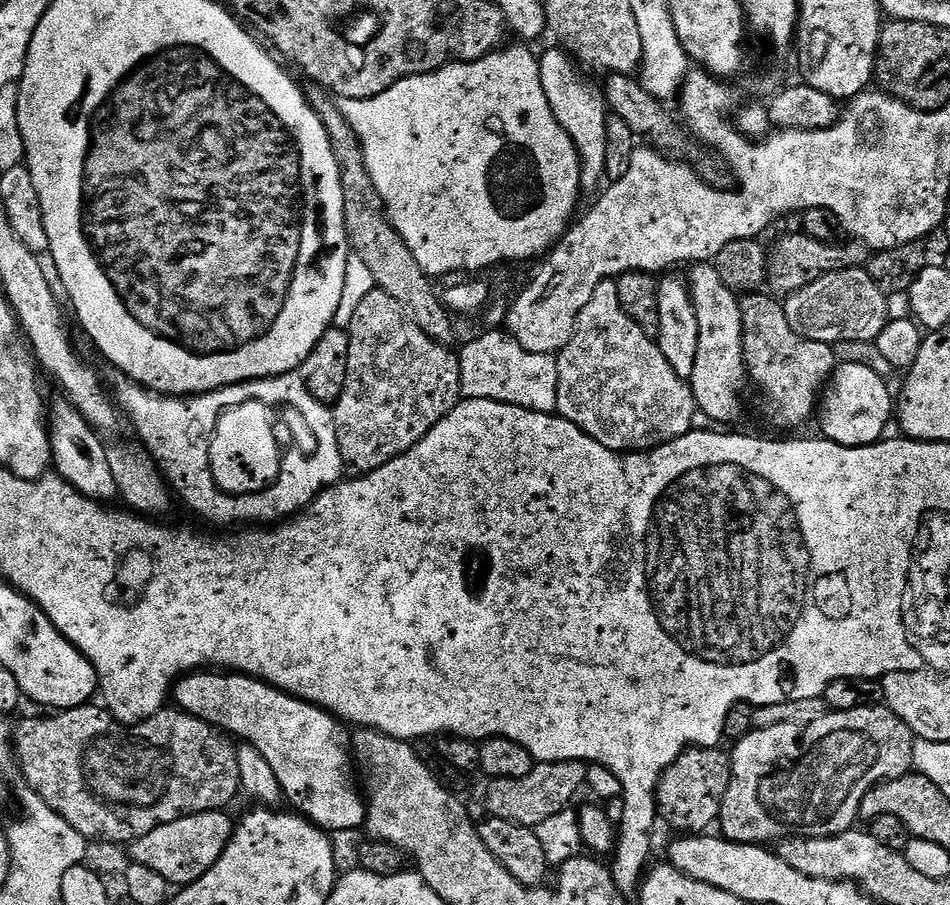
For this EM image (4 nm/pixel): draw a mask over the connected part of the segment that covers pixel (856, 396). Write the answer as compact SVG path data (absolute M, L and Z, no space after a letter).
M837 363L828 379L826 387L818 401L818 420L823 439L833 440L843 448L865 448L867 444L877 443L886 430L886 422L894 416L894 392L888 389L888 384L868 364Z

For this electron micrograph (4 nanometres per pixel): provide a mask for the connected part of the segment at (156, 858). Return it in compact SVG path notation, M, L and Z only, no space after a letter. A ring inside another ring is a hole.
M223 811L199 812L193 816L184 816L173 824L164 824L155 828L149 836L143 836L138 842L140 848L134 857L135 863L142 864L154 871L168 886L187 886L200 880L222 858L226 846L232 840L234 820L224 816Z

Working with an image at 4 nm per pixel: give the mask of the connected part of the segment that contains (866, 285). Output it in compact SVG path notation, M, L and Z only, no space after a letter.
M861 266L828 272L822 278L810 282L810 286L787 297L783 306L794 334L802 338L833 346L871 345L889 322L887 300L884 292L878 290L874 278L870 278L867 267Z

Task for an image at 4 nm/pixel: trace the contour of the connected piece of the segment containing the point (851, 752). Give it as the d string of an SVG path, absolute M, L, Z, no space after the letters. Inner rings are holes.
M873 706L870 708L859 708L858 710L846 710L845 712L825 711L825 716L812 720L804 729L791 728L788 724L772 724L769 728L756 728L748 732L736 744L736 749L731 749L730 759L732 762L732 773L730 774L730 786L726 786L726 798L722 802L718 828L723 839L737 844L768 844L772 838L779 842L783 839L824 839L830 836L840 836L844 832L853 831L856 814L864 804L864 795L871 790L875 784L883 780L896 780L907 772L913 771L912 746L914 737L911 730L905 726L900 719L887 706Z

